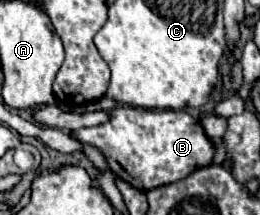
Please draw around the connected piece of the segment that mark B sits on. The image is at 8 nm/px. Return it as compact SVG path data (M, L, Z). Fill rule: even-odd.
M117 107L117 111L111 111L109 121L106 124L99 125L94 129L79 129L75 131L77 139L81 143L93 145L97 147L107 163L109 169L123 179L125 183L129 183L131 187L139 189L139 191L149 191L161 185L169 185L175 181L185 179L189 173L193 173L199 167L207 167L213 163L215 159L215 147L213 141L205 135L205 131L201 129L199 119L191 117L187 111L171 111L171 109L163 109L163 111L151 111L151 109L139 109L139 107Z

